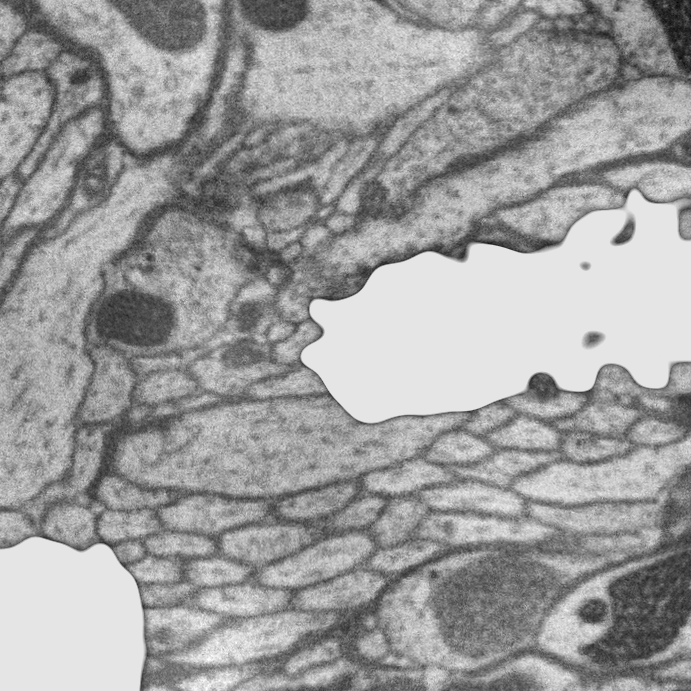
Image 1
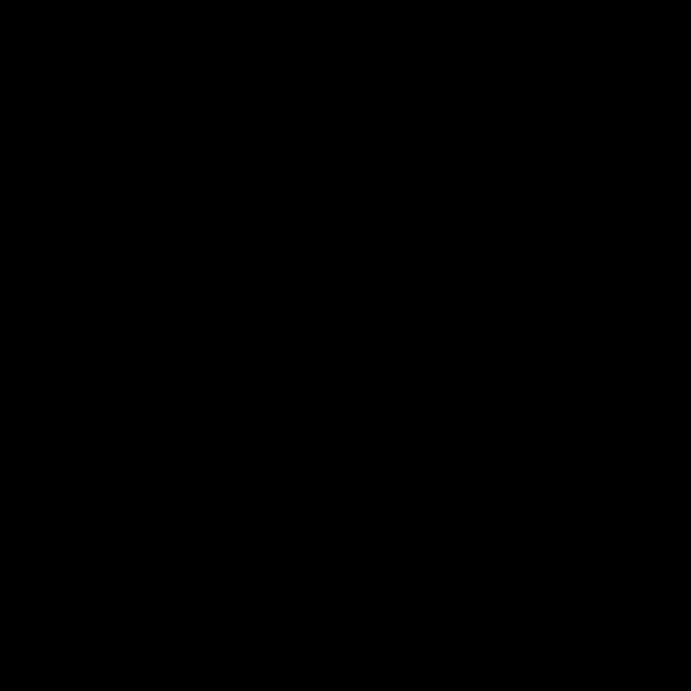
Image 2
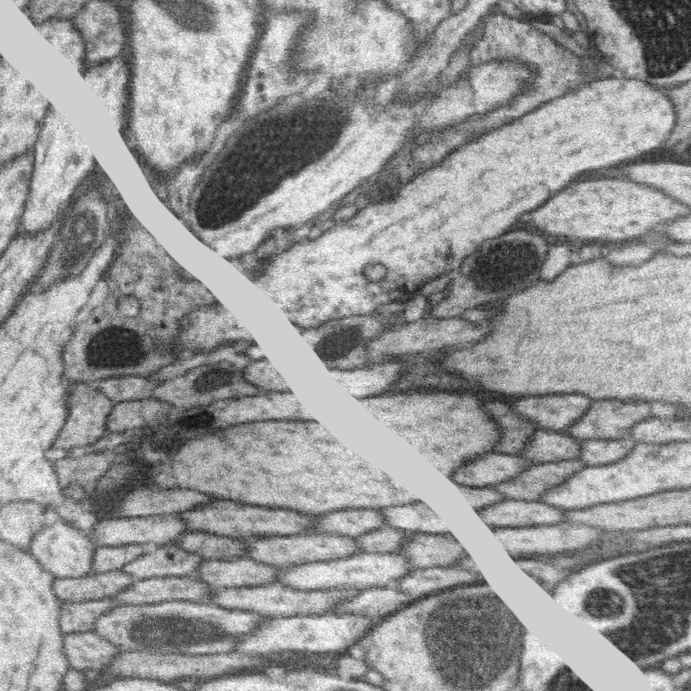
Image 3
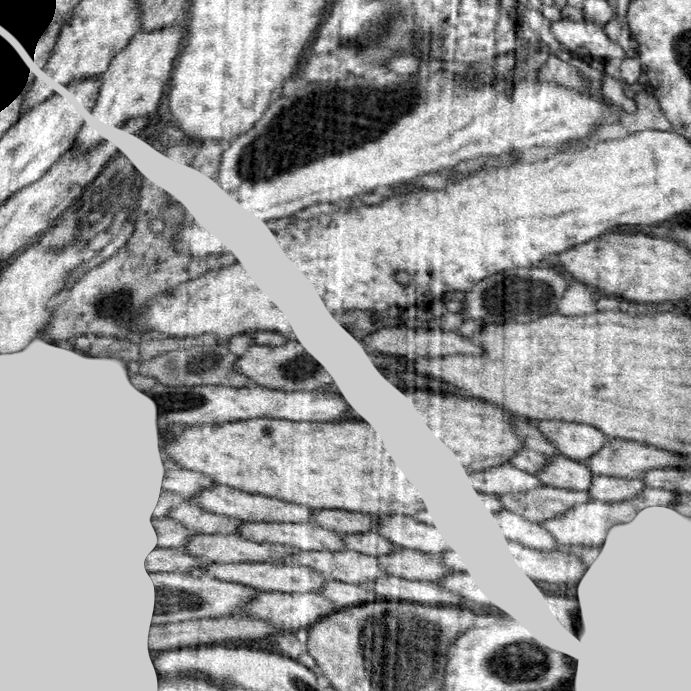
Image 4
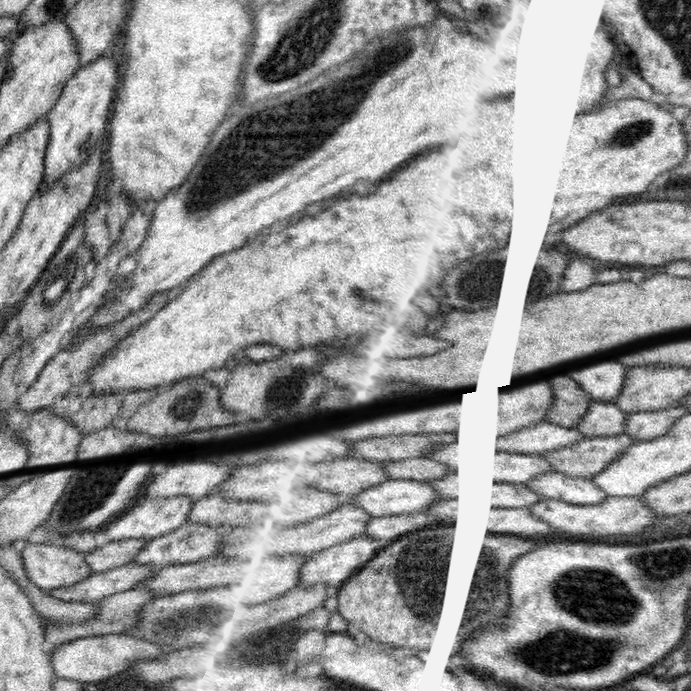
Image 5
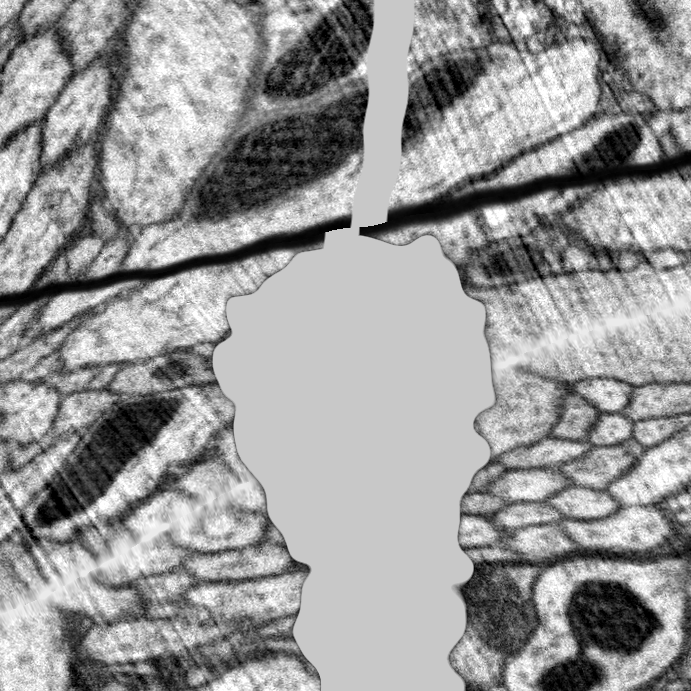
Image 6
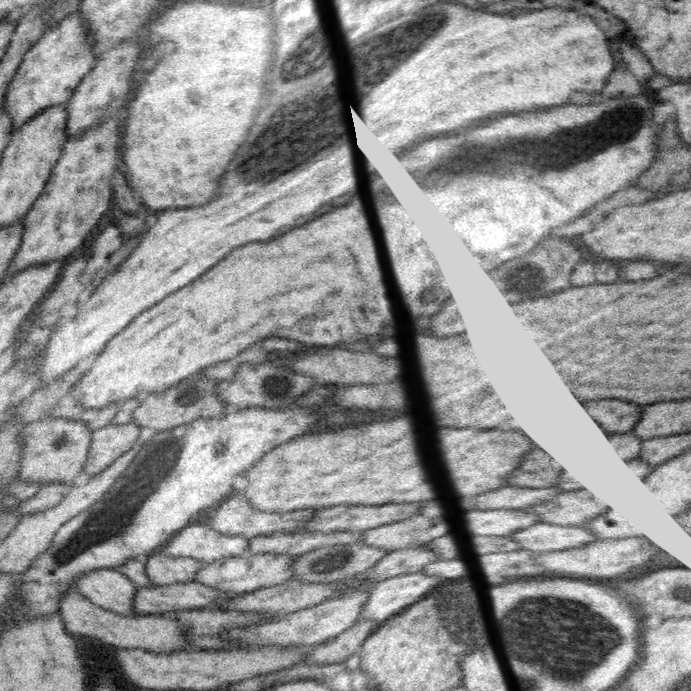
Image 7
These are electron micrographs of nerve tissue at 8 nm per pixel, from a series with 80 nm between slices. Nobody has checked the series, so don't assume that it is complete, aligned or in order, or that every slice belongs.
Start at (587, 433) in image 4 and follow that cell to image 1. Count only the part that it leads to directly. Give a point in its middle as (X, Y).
(558, 402)

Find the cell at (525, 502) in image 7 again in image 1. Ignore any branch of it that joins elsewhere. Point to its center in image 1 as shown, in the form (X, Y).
(462, 448)

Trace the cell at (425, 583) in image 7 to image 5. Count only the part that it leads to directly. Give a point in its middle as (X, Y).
(336, 565)

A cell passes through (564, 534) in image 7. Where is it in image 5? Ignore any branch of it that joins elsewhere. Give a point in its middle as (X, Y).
(554, 486)

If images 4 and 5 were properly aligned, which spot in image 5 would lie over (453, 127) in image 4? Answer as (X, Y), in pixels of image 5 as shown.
(385, 118)

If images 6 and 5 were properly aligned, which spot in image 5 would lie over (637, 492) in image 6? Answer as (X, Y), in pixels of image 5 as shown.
(638, 487)

